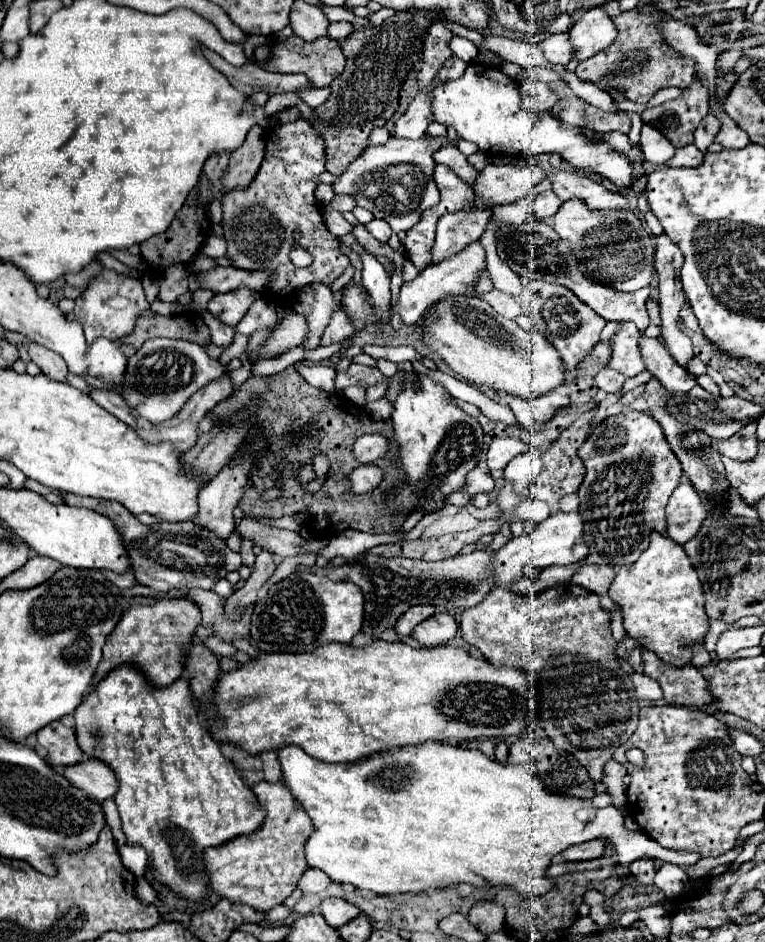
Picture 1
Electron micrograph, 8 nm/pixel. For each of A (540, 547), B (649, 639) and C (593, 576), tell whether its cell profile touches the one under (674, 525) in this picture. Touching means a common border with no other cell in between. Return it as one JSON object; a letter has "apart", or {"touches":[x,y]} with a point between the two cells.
{"A":"apart","B":{"touches":[673,540]},"C":"apart"}

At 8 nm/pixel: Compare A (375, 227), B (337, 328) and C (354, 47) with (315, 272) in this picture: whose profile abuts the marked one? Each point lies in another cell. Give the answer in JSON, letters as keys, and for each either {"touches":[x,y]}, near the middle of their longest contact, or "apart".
{"A":"apart","B":"apart","C":{"touches":[322,141]}}

